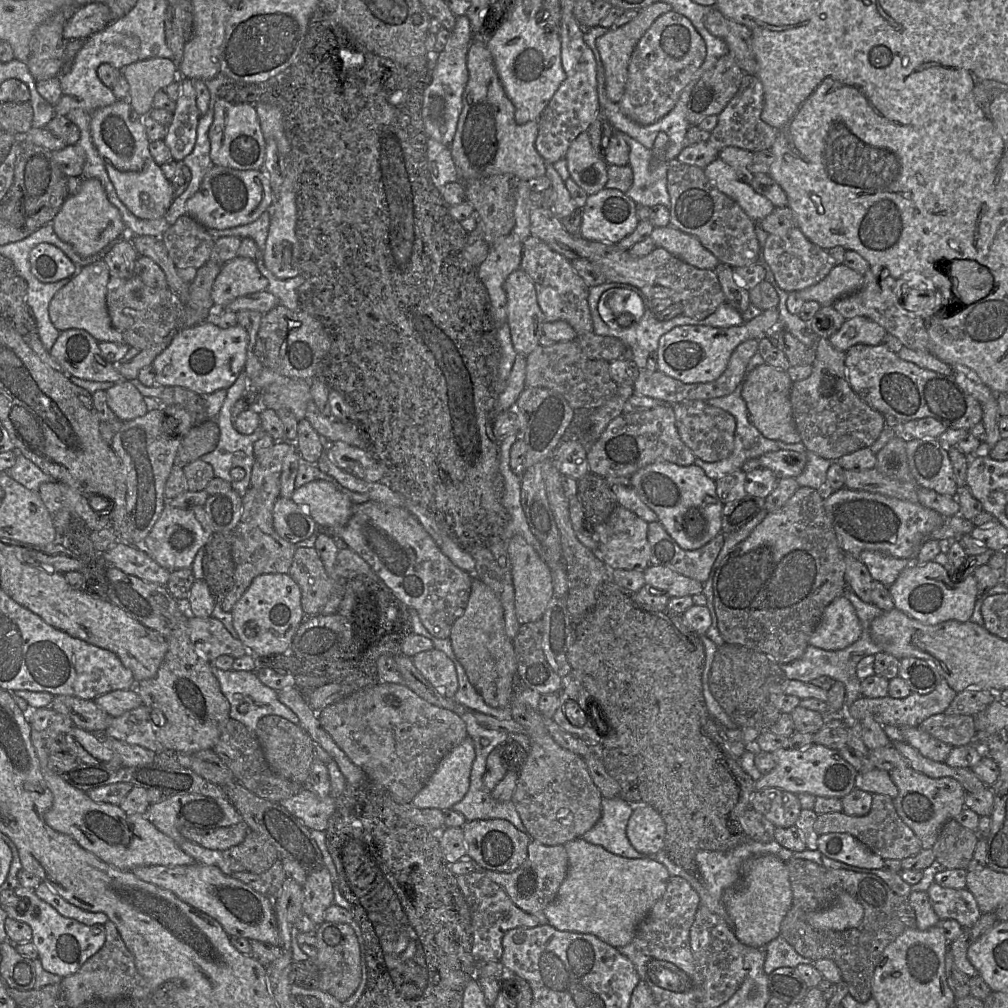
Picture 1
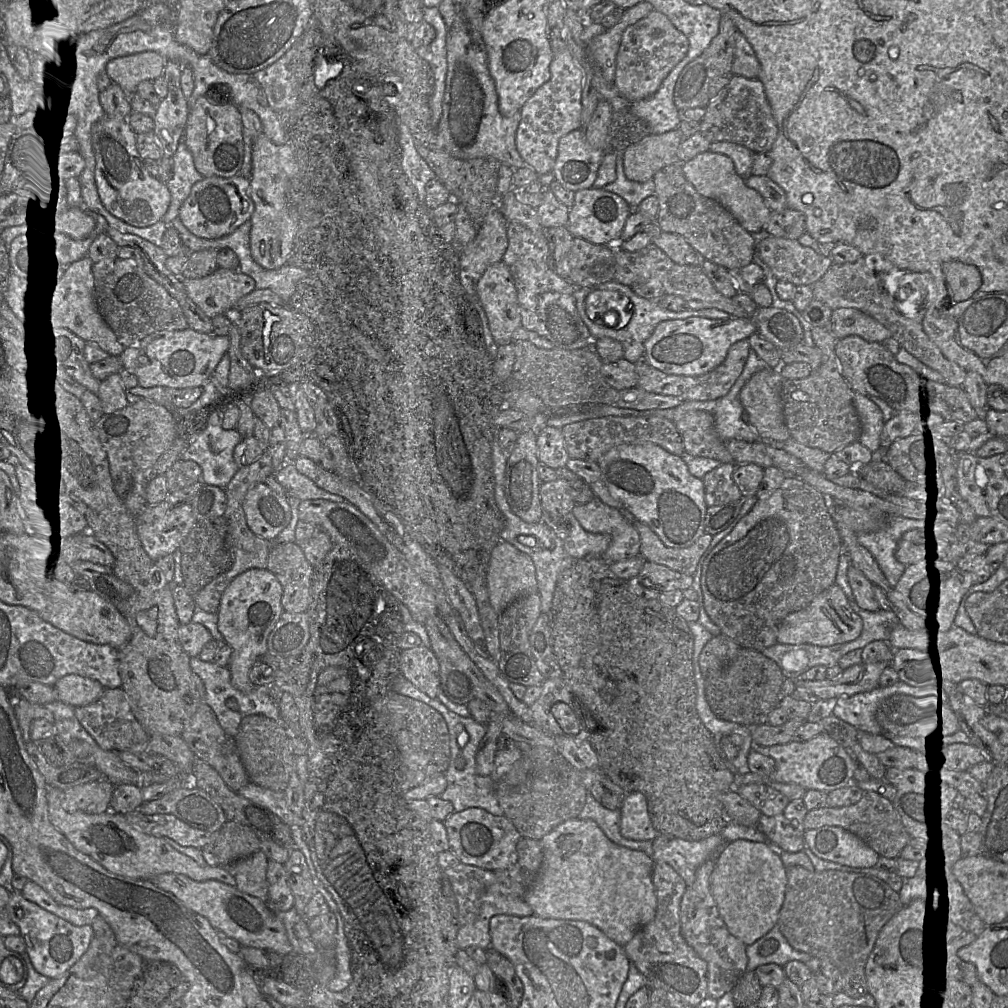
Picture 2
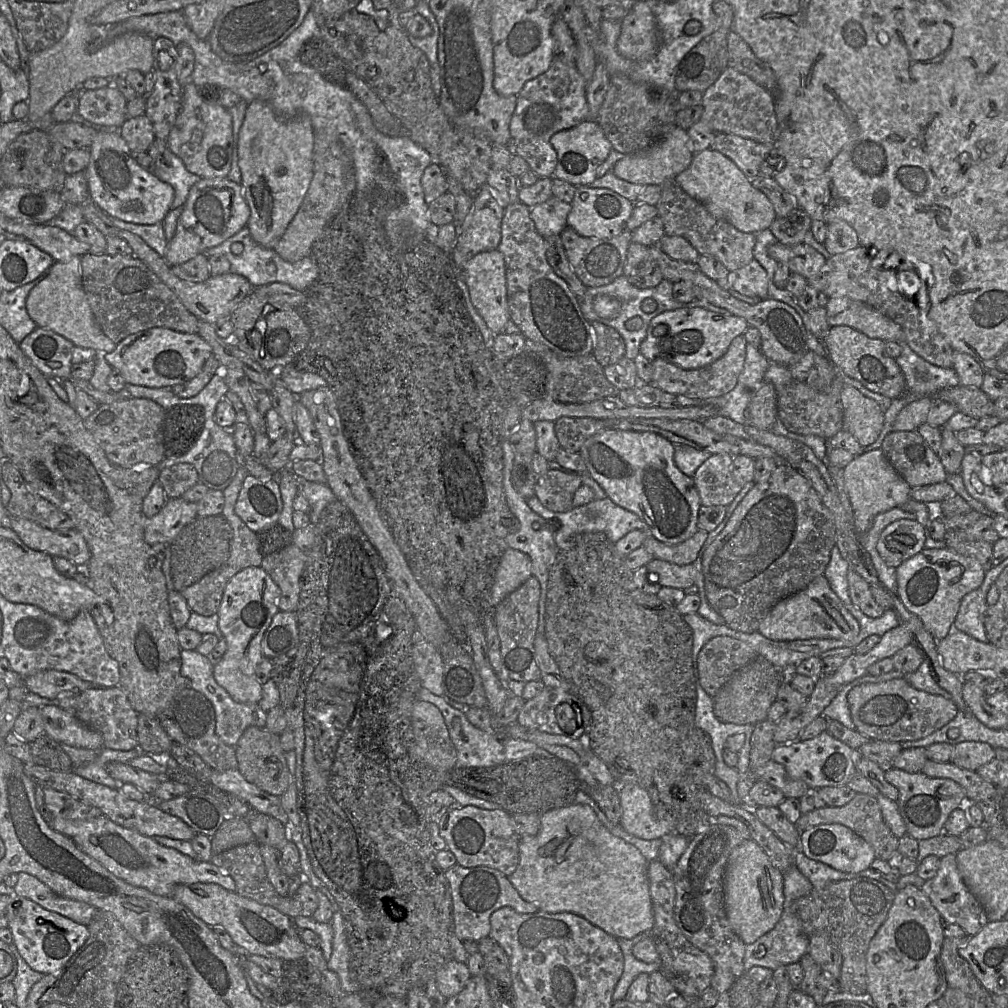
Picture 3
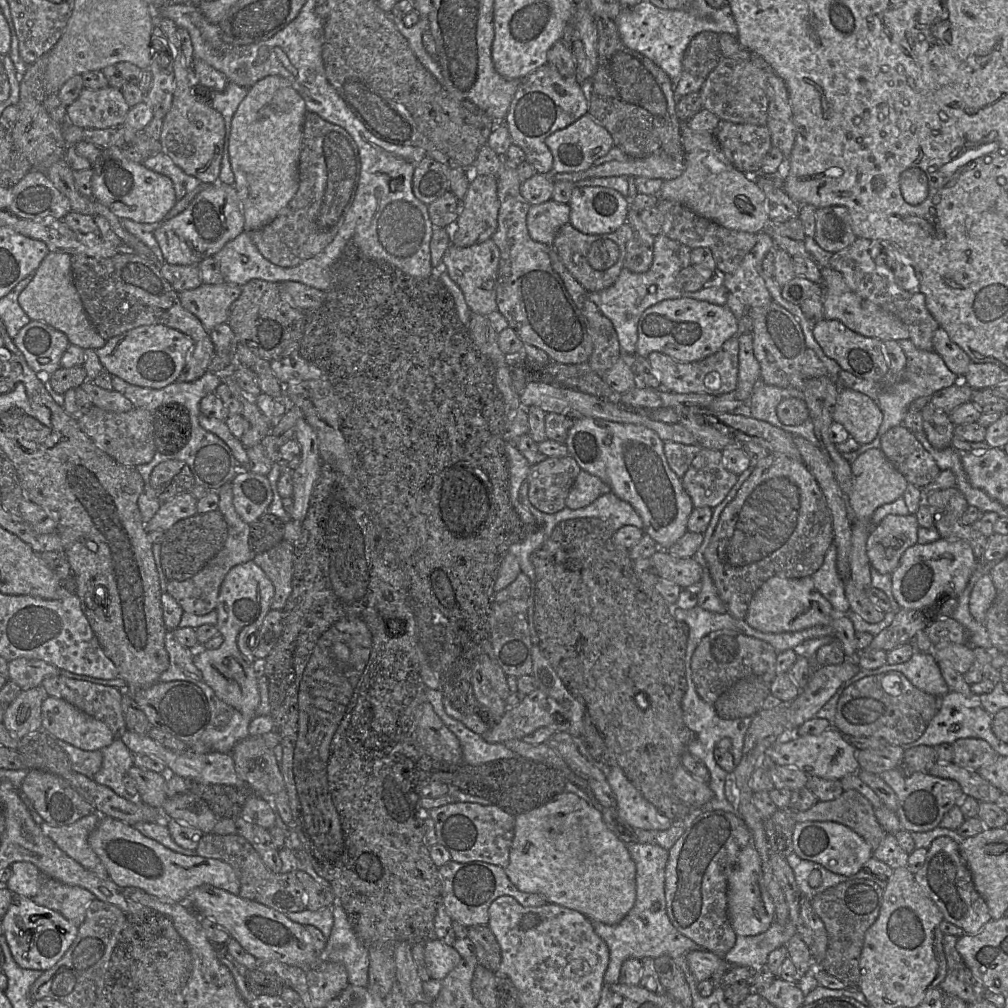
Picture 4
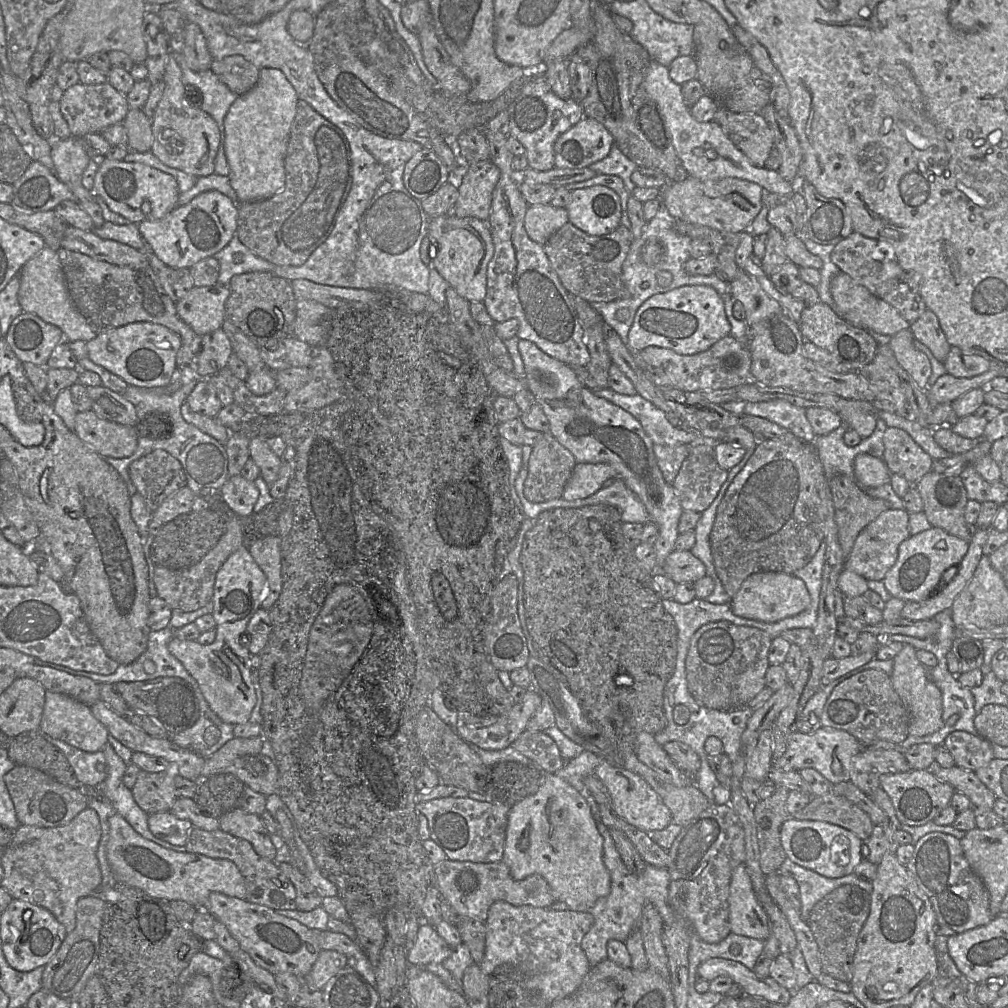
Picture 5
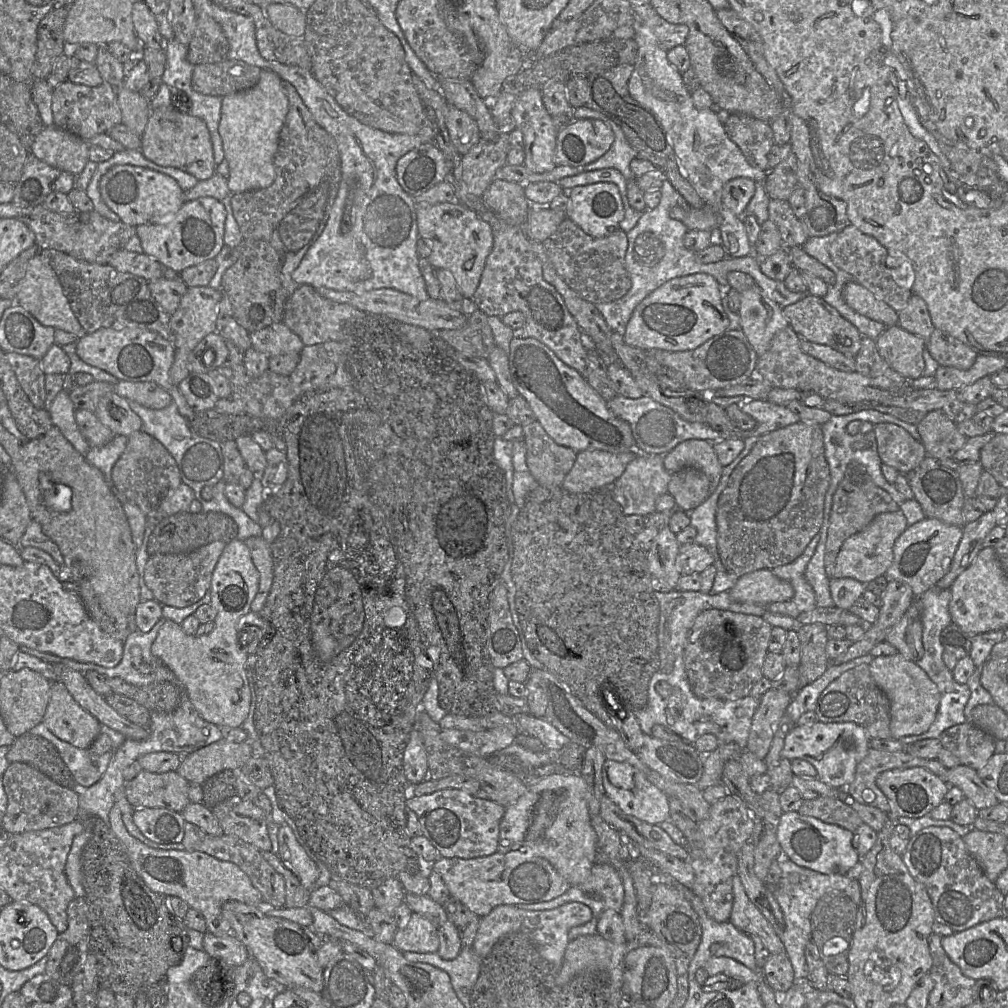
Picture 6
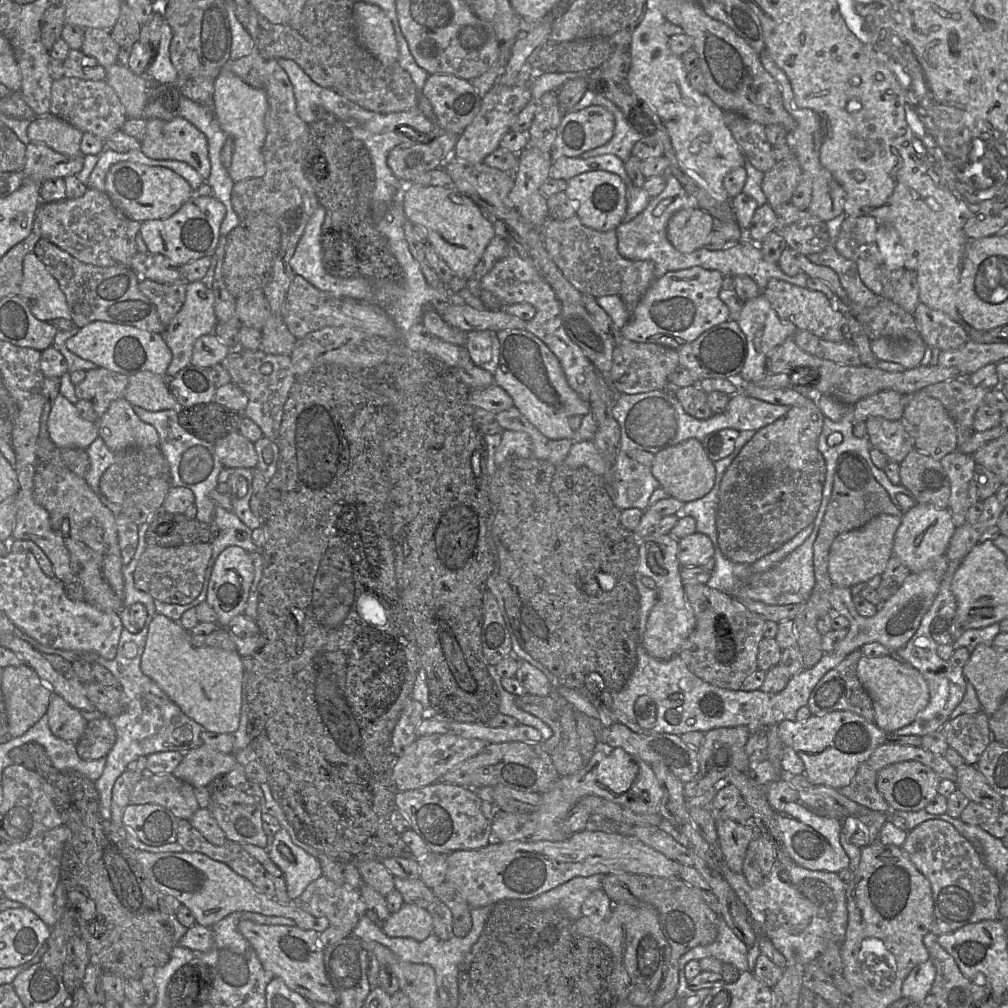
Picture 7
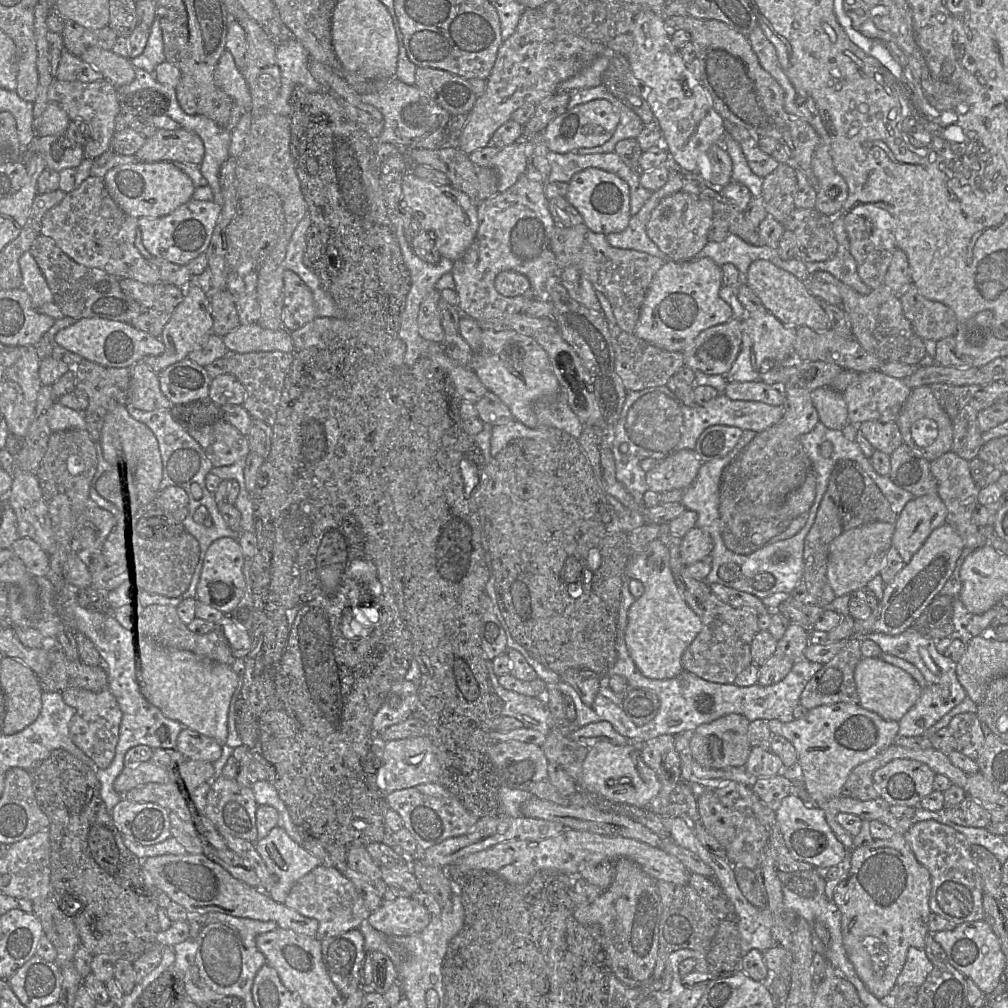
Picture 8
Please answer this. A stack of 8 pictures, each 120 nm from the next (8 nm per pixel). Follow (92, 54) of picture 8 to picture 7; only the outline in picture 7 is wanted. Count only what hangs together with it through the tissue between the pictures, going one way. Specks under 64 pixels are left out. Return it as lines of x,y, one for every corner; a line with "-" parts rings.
119,62
106,68
107,83
114,89
129,119
143,118
149,103
147,79

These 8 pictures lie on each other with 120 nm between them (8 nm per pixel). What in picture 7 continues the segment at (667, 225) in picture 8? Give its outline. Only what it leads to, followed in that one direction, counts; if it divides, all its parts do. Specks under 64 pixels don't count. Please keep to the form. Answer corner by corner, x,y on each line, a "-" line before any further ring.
701,208
683,209
668,222
667,238
676,250
690,254
706,246
715,230
714,218

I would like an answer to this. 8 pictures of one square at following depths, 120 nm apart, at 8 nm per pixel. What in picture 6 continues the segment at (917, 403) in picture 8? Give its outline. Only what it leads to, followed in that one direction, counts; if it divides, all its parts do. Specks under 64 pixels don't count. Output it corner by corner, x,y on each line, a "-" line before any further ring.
941,410
928,412
916,426
927,454
937,460
952,456
967,440
957,424

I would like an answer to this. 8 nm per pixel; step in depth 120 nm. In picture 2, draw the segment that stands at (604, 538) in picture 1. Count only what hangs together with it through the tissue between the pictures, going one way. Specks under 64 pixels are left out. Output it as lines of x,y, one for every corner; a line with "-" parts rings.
599,498
577,504
572,513
587,531
612,536
612,542
602,556
608,562
618,562
641,555
640,534
620,510

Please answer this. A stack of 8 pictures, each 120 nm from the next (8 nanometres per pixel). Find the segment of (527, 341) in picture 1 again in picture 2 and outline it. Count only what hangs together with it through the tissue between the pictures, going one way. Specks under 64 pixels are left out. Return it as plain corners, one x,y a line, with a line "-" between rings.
503,262
489,266
476,284
489,328
498,345
513,342
513,332
522,327
517,289
511,272

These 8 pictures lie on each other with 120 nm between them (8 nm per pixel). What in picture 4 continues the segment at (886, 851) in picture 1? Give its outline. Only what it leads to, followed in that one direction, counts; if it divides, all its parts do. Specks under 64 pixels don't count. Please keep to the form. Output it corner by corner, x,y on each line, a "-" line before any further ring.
856,790
844,791
838,798
819,801
810,809
793,813
796,822
833,821
845,825
876,850
887,833
875,816
870,801

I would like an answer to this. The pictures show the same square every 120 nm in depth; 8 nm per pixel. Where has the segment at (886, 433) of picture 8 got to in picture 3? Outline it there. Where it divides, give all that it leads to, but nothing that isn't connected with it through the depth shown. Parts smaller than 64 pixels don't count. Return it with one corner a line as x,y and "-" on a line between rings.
916,430
891,431
881,450
911,488
946,481
947,472
939,456

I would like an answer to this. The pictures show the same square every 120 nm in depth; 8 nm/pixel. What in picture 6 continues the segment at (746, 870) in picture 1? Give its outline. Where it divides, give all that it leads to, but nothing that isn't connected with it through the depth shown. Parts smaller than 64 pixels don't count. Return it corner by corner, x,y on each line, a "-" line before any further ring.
738,874
733,878
733,904
729,921
748,935
758,935
770,954
786,953
772,925
748,898

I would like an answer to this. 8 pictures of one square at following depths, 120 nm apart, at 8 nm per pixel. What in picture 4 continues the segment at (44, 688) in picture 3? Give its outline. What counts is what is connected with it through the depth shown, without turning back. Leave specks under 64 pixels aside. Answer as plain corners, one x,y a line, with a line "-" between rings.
17,658
8,661
9,681
22,690
40,687
44,679
59,676
59,669
43,660

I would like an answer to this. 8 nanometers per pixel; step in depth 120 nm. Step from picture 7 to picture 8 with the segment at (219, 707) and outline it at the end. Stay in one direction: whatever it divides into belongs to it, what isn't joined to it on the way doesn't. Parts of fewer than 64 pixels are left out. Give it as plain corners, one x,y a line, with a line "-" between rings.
140,640
135,653
134,667
141,693
164,716
179,722
184,728
214,738
220,744
226,743
229,707
239,683
239,676
230,665
212,661
190,651
167,648
151,640

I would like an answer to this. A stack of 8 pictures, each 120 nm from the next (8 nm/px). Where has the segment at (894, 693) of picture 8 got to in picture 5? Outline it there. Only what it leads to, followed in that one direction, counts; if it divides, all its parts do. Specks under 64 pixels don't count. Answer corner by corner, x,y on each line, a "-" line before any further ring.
904,644
903,649
893,659
893,671
890,678
893,689
906,705
910,714
909,735
926,736
933,734
943,726
942,694
928,677
928,667
918,660
916,650
911,644

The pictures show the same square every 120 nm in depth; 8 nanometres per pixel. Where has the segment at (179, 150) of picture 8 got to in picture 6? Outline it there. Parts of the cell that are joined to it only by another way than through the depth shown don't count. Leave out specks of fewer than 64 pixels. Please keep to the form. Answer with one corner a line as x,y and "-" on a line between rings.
179,93
178,98
176,98
178,102
173,101
173,107
152,109
146,129
141,137
141,151
146,158
158,165
181,169
195,176
199,181
207,180
215,174
217,166
214,159
211,135
206,123
202,119
190,115
187,113
188,111
177,109
177,106
189,109
189,106
182,99
183,95
189,103
188,97
184,93

